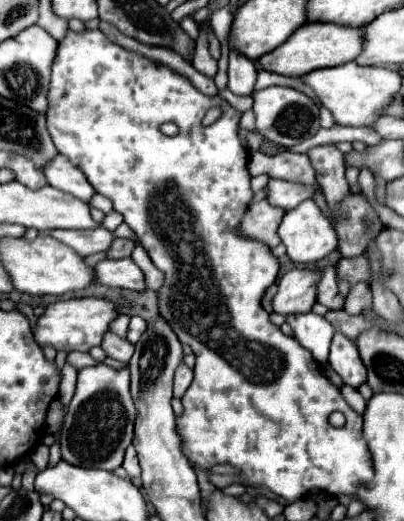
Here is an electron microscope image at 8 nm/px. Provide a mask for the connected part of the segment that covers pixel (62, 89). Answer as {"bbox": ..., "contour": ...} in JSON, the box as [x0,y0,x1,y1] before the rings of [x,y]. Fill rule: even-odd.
{"bbox":[47,29,373,505],"contour":[[[85,29],[83,33],[69,31],[67,37],[59,43],[57,57],[55,57],[53,71],[51,71],[47,129],[49,129],[49,135],[51,135],[57,151],[63,153],[73,165],[77,165],[85,173],[85,177],[89,179],[89,183],[93,185],[93,189],[97,193],[101,193],[101,195],[105,195],[107,199],[113,201],[115,211],[119,211],[125,217],[125,223],[137,233],[139,243],[145,247],[145,251],[149,253],[155,267],[165,273],[165,285],[163,285],[163,289],[159,289],[159,313],[173,327],[173,331],[177,333],[181,343],[189,345],[193,349],[193,353],[197,355],[195,379],[189,385],[189,389],[185,391],[185,395],[181,397],[185,411],[177,419],[177,431],[179,431],[181,441],[183,441],[183,453],[189,457],[189,461],[201,465],[201,469],[211,469],[215,465],[231,465],[231,467],[237,469],[235,475],[211,475],[211,483],[217,489],[223,489],[231,481],[257,481],[259,485],[265,485],[269,491],[273,491],[277,497],[281,497],[285,505],[299,501],[301,497],[305,497],[313,489],[325,491],[333,497],[349,495],[349,497],[355,499],[359,487],[369,485],[373,481],[373,457],[371,457],[367,441],[363,437],[363,417],[347,405],[347,401],[341,395],[341,389],[335,387],[323,375],[323,371],[317,365],[317,361],[313,359],[313,355],[307,349],[303,349],[293,337],[283,335],[279,331],[279,327],[269,323],[269,315],[261,307],[261,295],[275,281],[280,267],[279,261],[269,249],[265,249],[265,245],[261,245],[257,241],[245,241],[245,237],[241,237],[241,233],[237,233],[241,213],[245,213],[245,209],[249,207],[249,201],[253,197],[251,187],[249,187],[251,177],[247,173],[247,157],[249,155],[245,153],[245,147],[241,145],[241,141],[237,137],[237,125],[239,125],[241,113],[235,111],[221,97],[207,97],[207,95],[199,93],[191,85],[191,81],[185,81],[185,77],[177,77],[177,73],[173,73],[171,69],[165,69],[165,65],[153,65],[153,61],[141,61],[141,59],[143,59],[141,55],[129,53],[129,51],[121,49],[119,45],[113,45],[99,29],[95,29],[95,31]],[[213,107],[221,109],[221,117],[215,123],[211,123],[209,127],[203,127],[201,121],[203,121],[205,113]],[[167,121],[173,121],[179,127],[179,135],[167,137],[159,131],[159,127]],[[333,411],[341,411],[345,415],[347,421],[345,421],[343,427],[331,427],[329,425],[327,417]]]}

